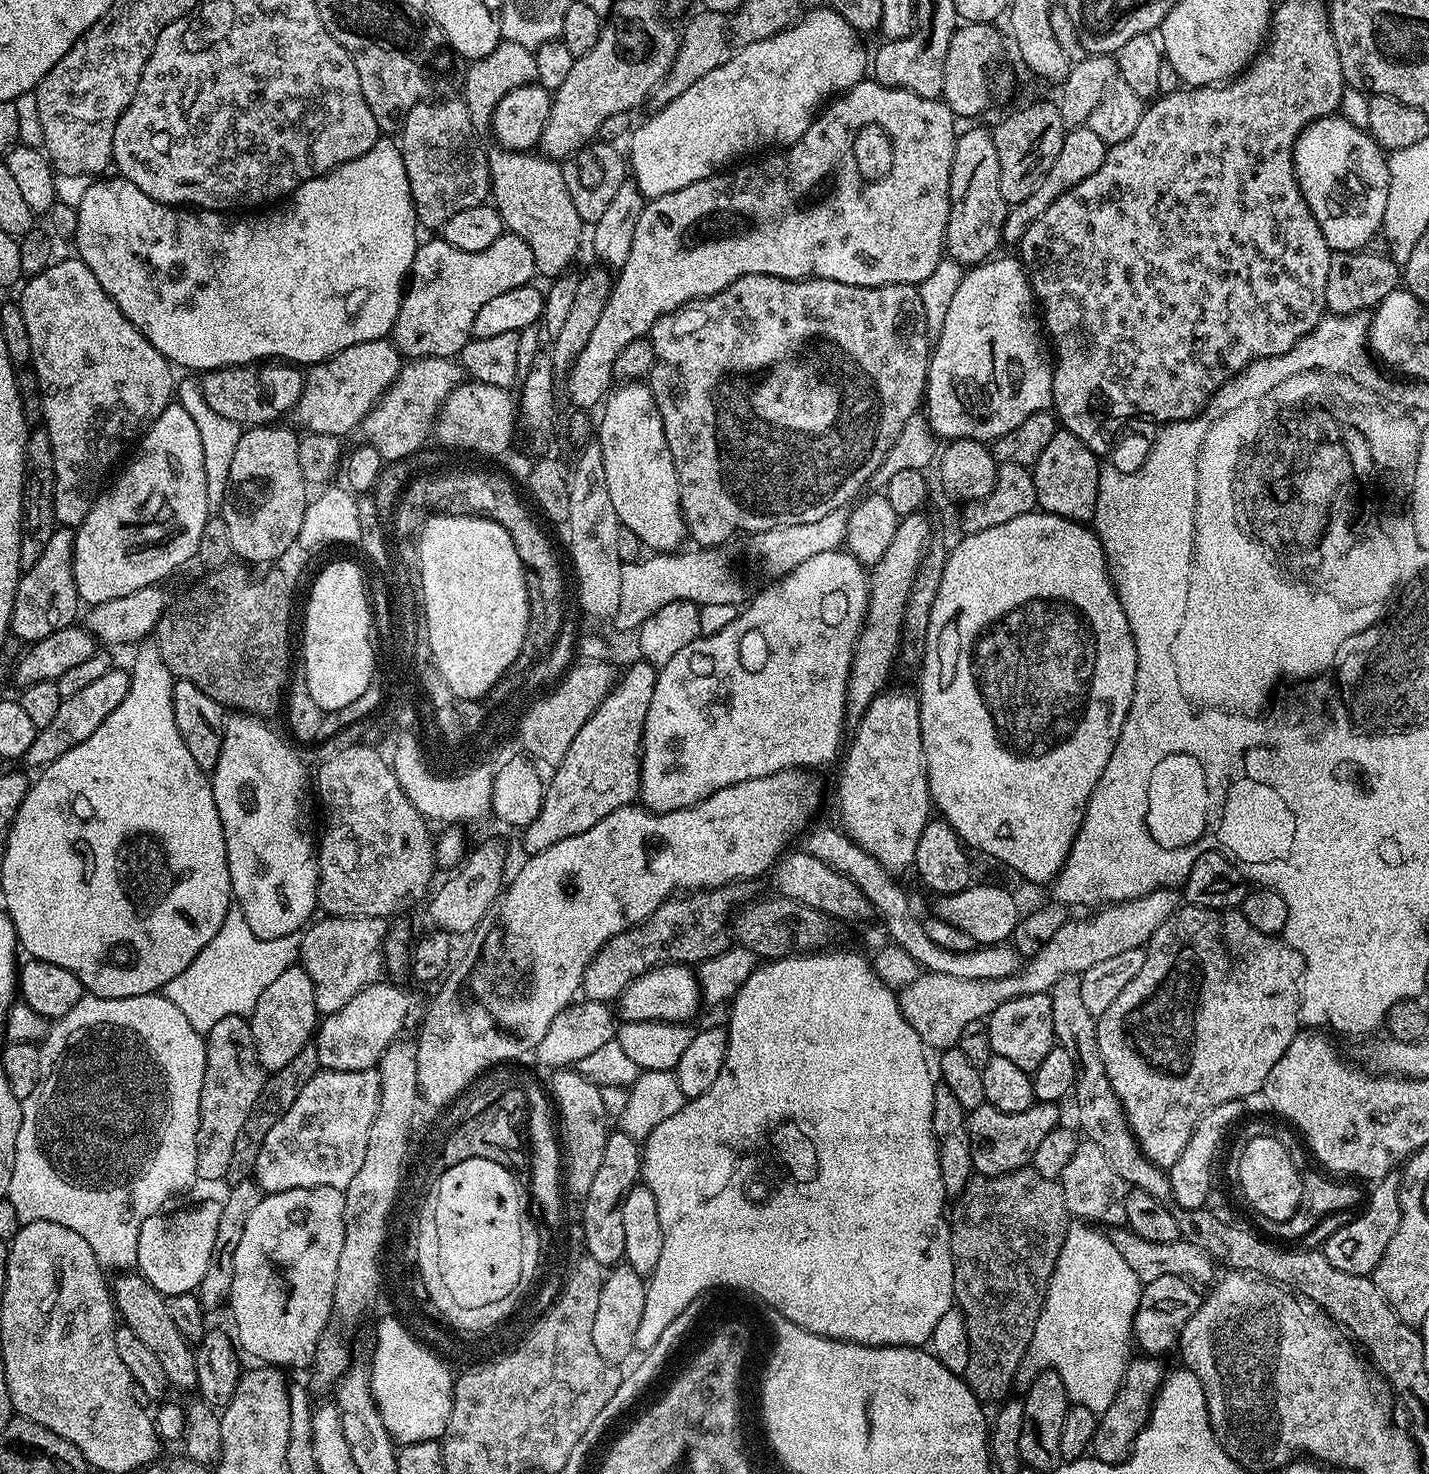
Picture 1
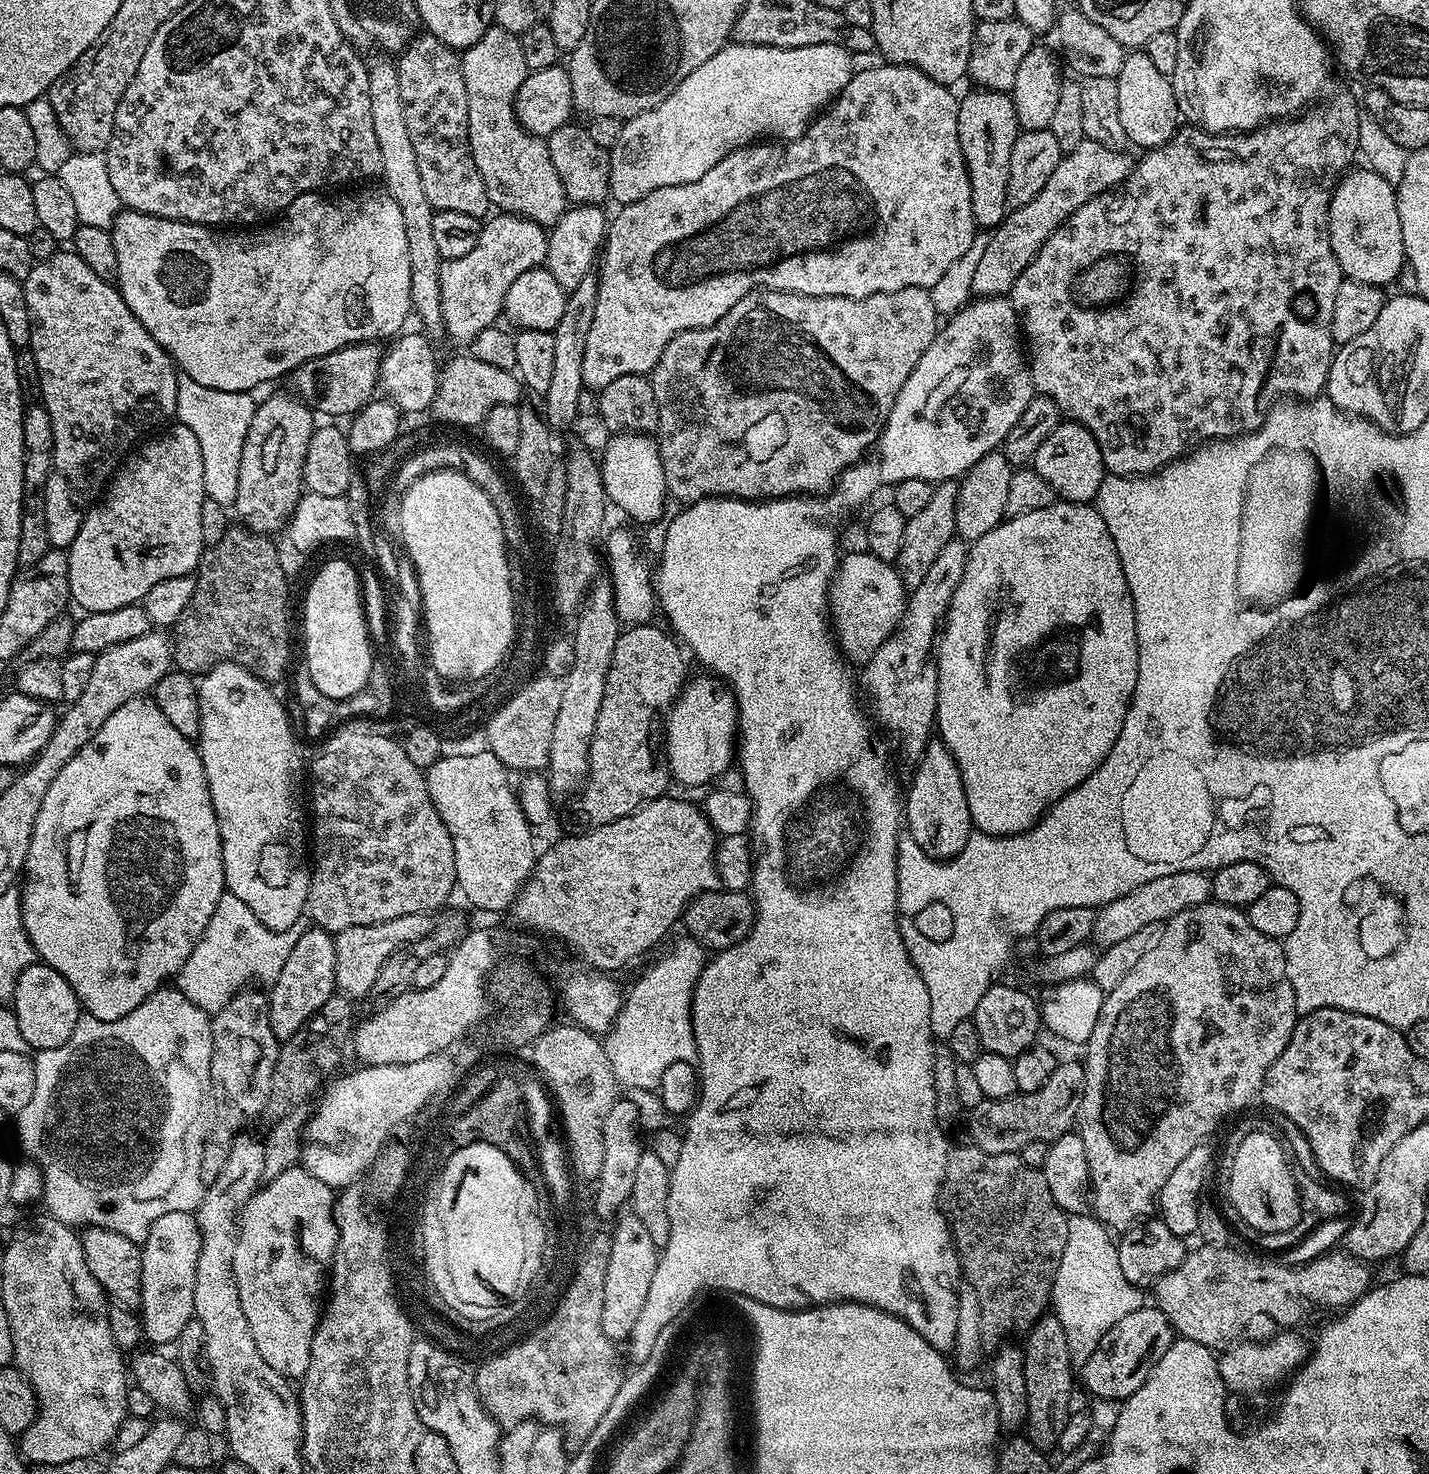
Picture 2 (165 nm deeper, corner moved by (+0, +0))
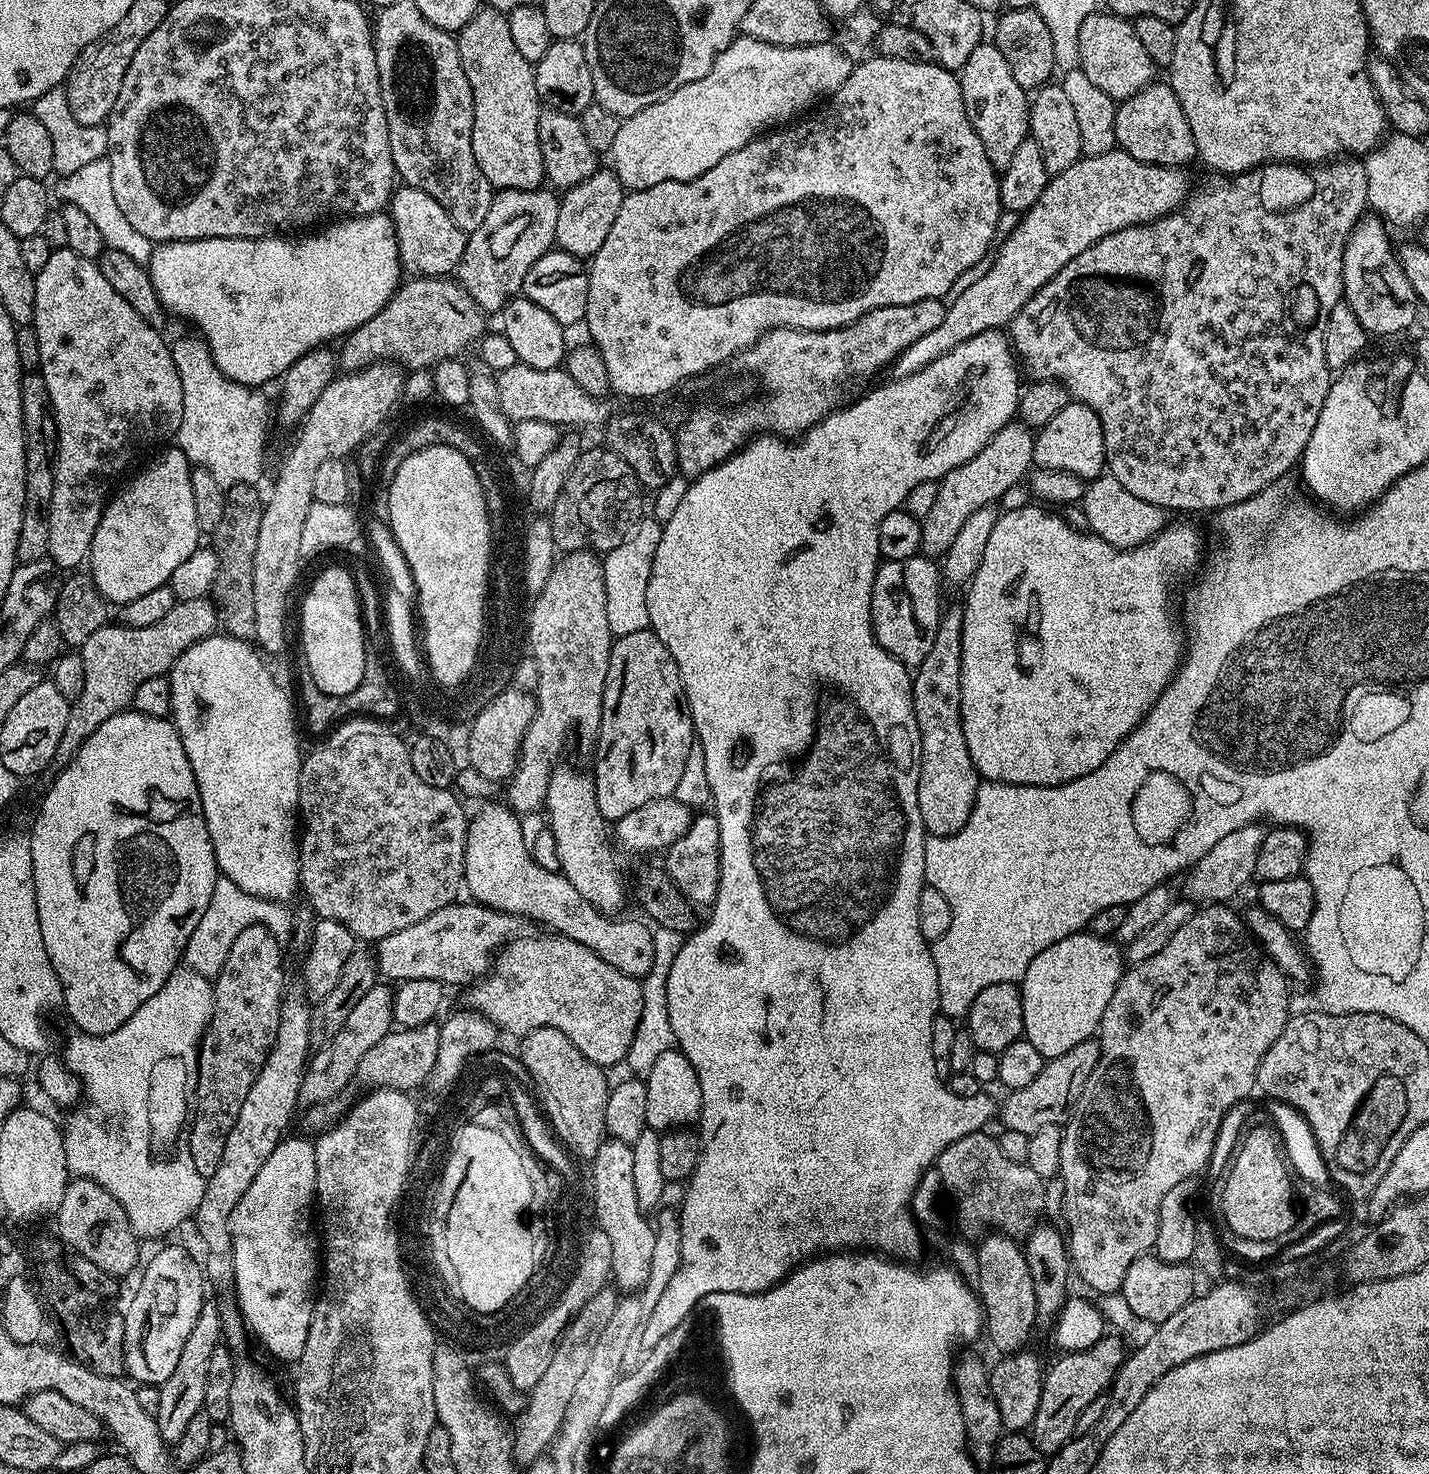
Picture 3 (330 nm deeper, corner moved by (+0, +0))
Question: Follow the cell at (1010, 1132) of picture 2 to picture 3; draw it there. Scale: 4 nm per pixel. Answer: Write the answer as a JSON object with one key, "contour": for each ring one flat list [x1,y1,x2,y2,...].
{"contour":[[1093,1038,1086,1042,1078,1042,1078,1046,1074,1046,1074,1050,1066,1050,1066,1054,1058,1054,1058,1058,1047,1061,1042,1074,1038,1074,1038,1078,1034,1078,1034,1082,1030,1082,1030,1086,1014,1088,1007,1093,1008,1097,1005,1098,1004,1104,1002,1100,1002,1107,998,1112,998,1120,1001,1120,1001,1125,1005,1129,1017,1131,1026,1136,1032,1136,1038,1130,1042,1130,1042,1126,1063,1125,1072,1115,1072,1109,1076,1107,1076,1103,1080,1101,1080,1095,1094,1070,1094,1066,1098,1066,1099,1057,1100,1042,1099,1039]]}

